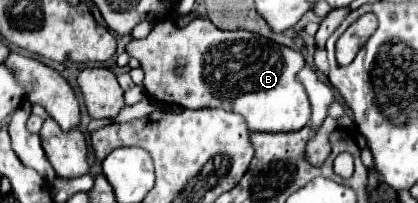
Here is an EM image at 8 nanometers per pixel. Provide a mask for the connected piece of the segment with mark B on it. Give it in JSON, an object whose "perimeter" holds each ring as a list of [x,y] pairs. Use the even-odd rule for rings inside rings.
{"perimeter":[[[194,19],[186,27],[178,27],[172,20],[159,21],[152,27],[150,35],[138,41],[130,41],[126,51],[136,57],[146,73],[142,85],[148,95],[162,103],[176,103],[186,109],[196,109],[196,97],[202,97],[202,107],[222,107],[230,109],[246,119],[250,131],[262,133],[288,133],[302,129],[310,119],[310,101],[304,87],[296,81],[296,73],[304,67],[304,57],[278,45],[270,39],[264,39],[248,31],[222,31],[212,25],[208,19]],[[184,65],[180,77],[172,75],[172,69]]]}

